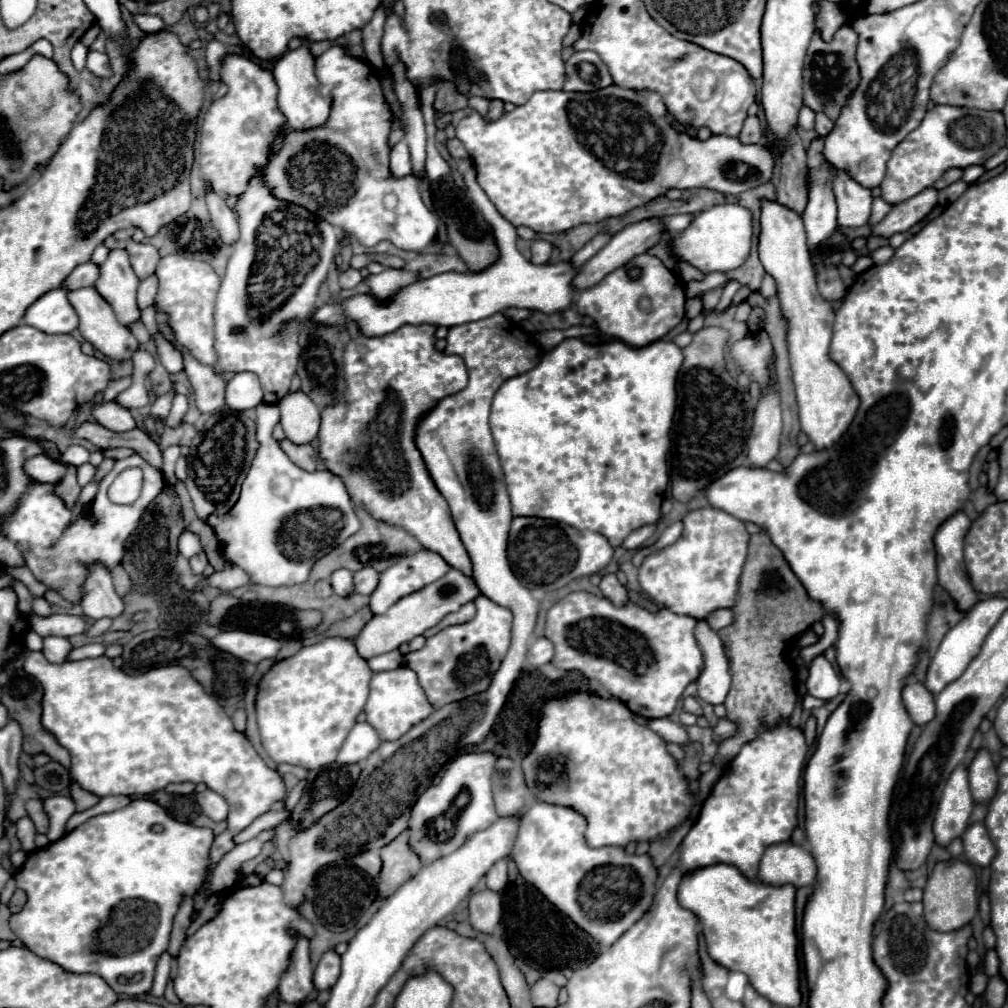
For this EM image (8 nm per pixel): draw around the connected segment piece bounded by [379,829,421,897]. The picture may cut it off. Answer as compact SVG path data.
M405 829L379 853L383 859L383 871L379 875L379 889L383 897L393 893L397 885L405 883L409 877L413 877L413 873L417 873L417 869L421 869L419 855L409 847L409 829Z

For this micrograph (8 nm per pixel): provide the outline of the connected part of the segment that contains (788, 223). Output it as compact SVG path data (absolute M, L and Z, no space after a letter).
M763 201L761 205L761 235L759 235L759 259L769 275L777 281L777 293L781 309L789 319L789 355L793 369L793 383L799 403L801 429L809 435L817 451L833 447L851 427L859 407L859 395L843 369L829 357L829 345L833 335L833 307L825 301L815 283L815 269L807 249L803 219L791 209Z

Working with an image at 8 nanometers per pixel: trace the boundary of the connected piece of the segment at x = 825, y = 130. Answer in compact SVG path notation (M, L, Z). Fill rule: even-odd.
M819 113L819 115L815 117L815 133L817 133L819 137L827 137L831 131L833 131L833 121L829 121L823 113Z

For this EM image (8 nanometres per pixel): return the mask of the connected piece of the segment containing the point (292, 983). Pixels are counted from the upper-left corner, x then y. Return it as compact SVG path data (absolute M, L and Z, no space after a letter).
M289 931L289 935L297 939L297 945L291 951L289 967L279 979L279 995L283 1001L297 1003L313 991L313 965L309 959L309 939L293 931Z

